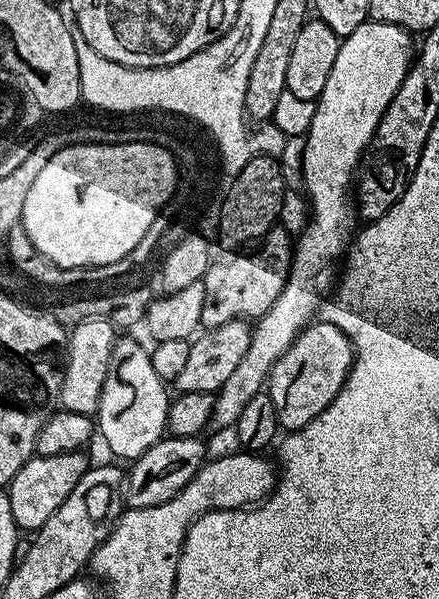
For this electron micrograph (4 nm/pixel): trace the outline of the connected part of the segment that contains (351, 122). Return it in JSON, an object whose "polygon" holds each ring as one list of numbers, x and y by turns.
{"polygon":[[373,19,358,26,358,30,354,30,354,34,350,34,346,40,346,47,342,46,338,50,338,58,334,58,334,70,330,70,330,78,326,78,326,90,322,90,320,99,315,101,313,120,304,136,303,187,308,188,309,194,312,195,312,217,309,218,308,225,301,230,300,240,298,236,295,241,292,268,288,271,288,281,282,294,278,294,278,302,274,302,268,313,255,321,250,350,246,350,242,362,238,362,238,366,234,369,234,374,230,374,230,378,226,378,220,391,215,393,214,410,210,421,213,429,215,427,231,429,242,414,242,410,248,405,250,398,265,391,274,362,278,362,278,358,286,354,296,335,307,324,313,323,322,303,322,297,333,291,334,281,338,276,338,264,335,264,335,260,339,261,345,255,350,233,357,227,358,212,354,207,353,196,354,173,359,169,371,145,378,130,378,122,382,122,382,114,386,114,386,106,390,106,394,94,398,94,398,86,402,86,406,78,414,59,414,40,405,28]]}

